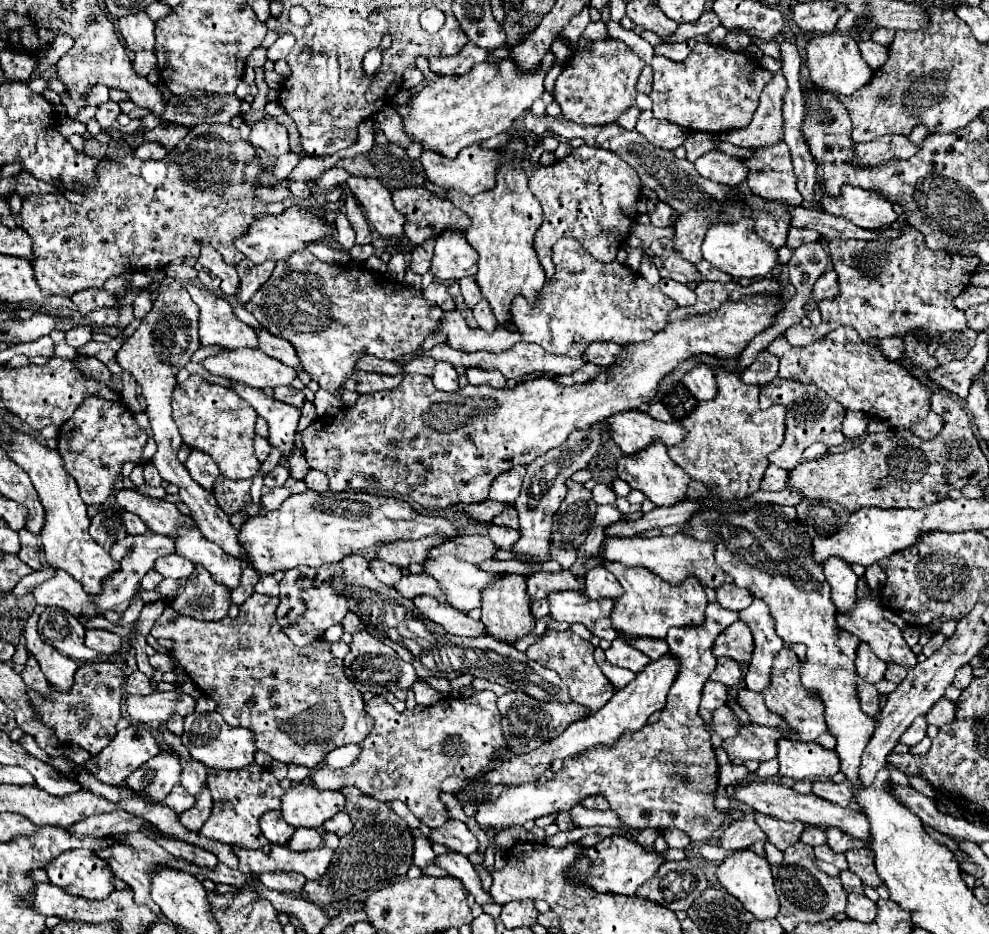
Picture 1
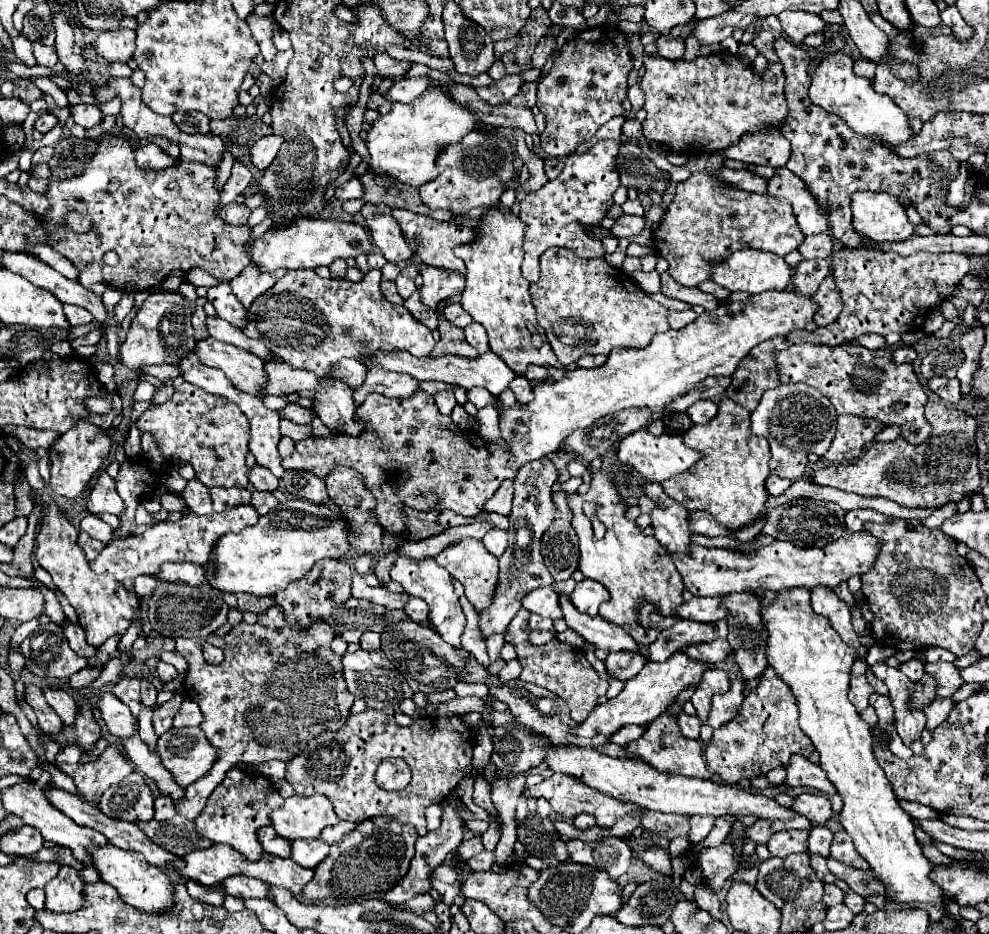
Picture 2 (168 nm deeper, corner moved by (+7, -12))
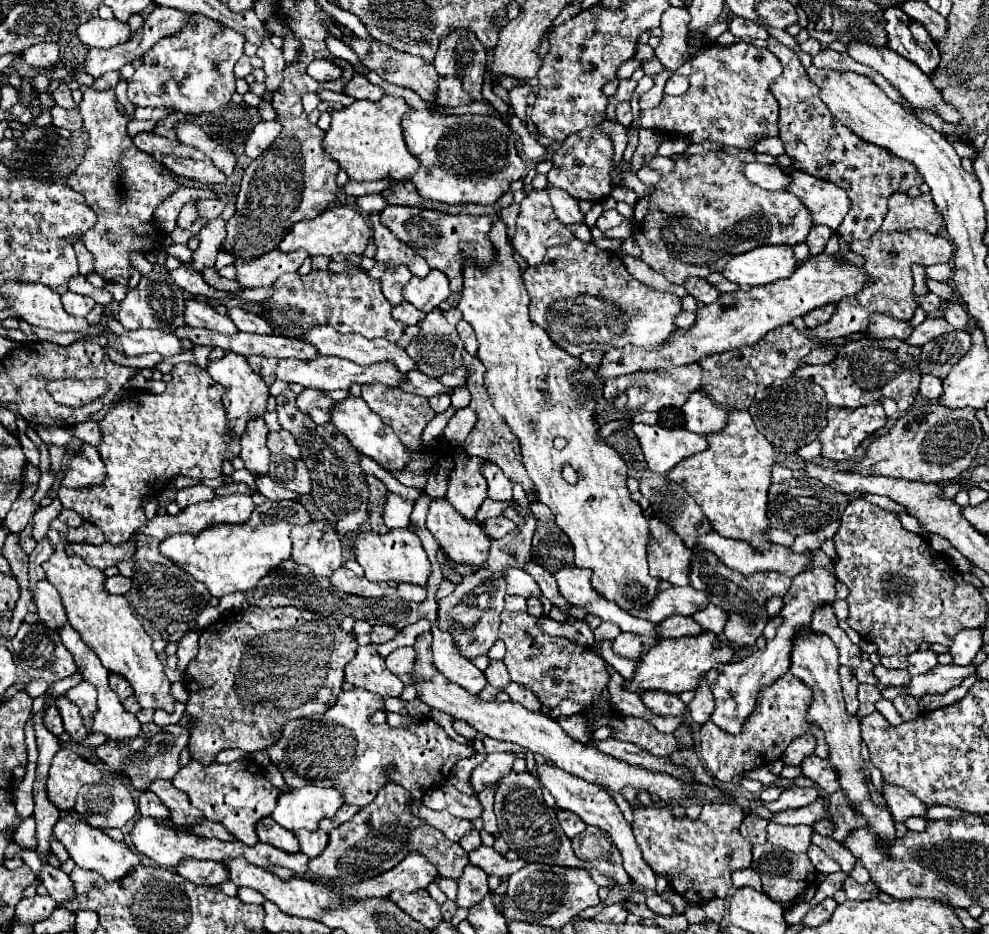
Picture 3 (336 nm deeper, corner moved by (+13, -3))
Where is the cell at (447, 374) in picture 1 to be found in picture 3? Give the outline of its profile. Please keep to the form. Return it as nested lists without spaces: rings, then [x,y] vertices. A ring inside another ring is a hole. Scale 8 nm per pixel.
[[[435,395],[435,397],[429,397],[429,405],[435,413],[443,413],[449,409],[451,399],[449,399],[449,395]]]

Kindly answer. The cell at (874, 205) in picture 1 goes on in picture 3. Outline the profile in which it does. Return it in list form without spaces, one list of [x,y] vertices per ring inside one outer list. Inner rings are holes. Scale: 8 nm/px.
[[[905,193],[891,195],[887,217],[883,219],[881,231],[895,233],[905,229],[925,229],[937,233],[943,227],[943,217],[939,215],[933,199],[929,193],[921,193],[919,197],[911,199]]]

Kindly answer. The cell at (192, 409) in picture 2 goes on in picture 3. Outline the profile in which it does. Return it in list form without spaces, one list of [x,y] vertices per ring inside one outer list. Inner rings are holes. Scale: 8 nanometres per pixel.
[[[177,363],[173,379],[161,395],[133,393],[123,397],[99,421],[99,453],[105,463],[105,479],[99,487],[59,487],[57,499],[63,509],[77,511],[87,523],[99,527],[109,543],[123,543],[147,523],[143,499],[155,497],[173,477],[213,479],[221,475],[221,463],[239,455],[239,439],[231,437],[229,449],[223,443],[227,415],[223,411],[223,387],[205,369]],[[89,507],[97,511],[89,511]]]

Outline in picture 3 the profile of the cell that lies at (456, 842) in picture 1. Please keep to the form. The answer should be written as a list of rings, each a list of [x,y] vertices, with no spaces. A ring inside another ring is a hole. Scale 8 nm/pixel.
[[[479,845],[477,849],[473,849],[469,853],[469,861],[473,865],[481,867],[487,873],[487,877],[493,877],[493,875],[495,877],[509,877],[515,871],[519,871],[519,867],[525,867],[523,859],[509,861],[503,855],[499,855],[493,847],[485,847],[485,845]]]

